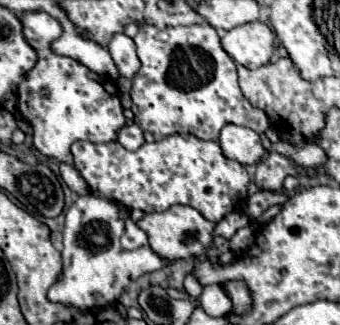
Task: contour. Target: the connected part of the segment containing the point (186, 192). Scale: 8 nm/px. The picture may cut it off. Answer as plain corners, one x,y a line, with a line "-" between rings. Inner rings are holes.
171,134
155,142
145,142
137,150
125,150
119,142
75,142
71,146
73,164
87,180
89,188
99,192
109,200
117,200
127,208
139,208
143,212
165,212
175,204
185,204
199,210
207,220
219,222
229,212
243,212
247,202
247,188
249,188
249,174
243,164
229,160
223,156
221,146
211,140
199,140
193,134

